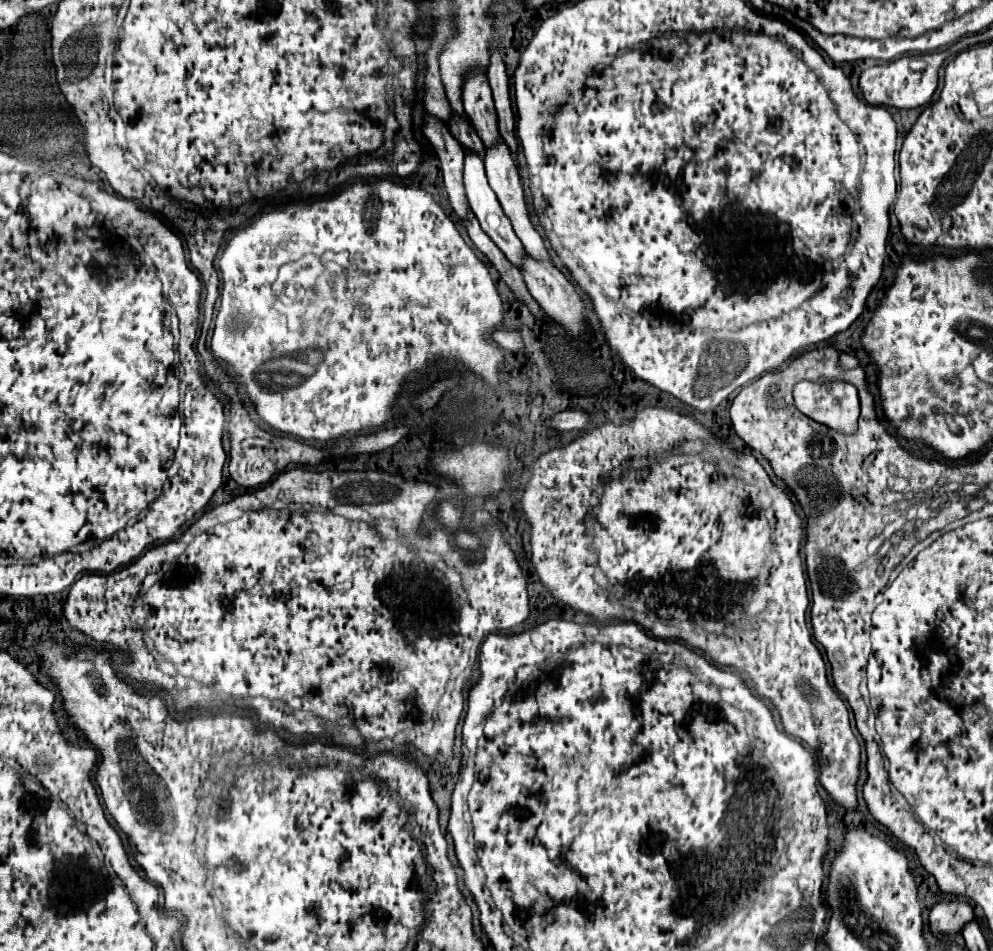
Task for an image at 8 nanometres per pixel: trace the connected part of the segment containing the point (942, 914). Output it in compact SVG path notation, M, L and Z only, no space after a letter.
M954 896L952 900L944 900L932 906L930 910L930 930L936 934L954 934L974 918L972 906L962 898Z

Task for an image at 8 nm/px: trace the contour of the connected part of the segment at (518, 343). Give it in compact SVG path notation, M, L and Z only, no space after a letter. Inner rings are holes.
M504 328L496 330L496 332L492 334L492 338L494 338L494 342L496 342L500 348L510 350L510 352L518 352L518 350L522 350L522 346L524 346L518 332L508 332L508 330L504 330Z

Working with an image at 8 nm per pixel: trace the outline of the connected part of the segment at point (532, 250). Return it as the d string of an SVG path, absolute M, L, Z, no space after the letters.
M498 138L492 146L486 146L486 148L484 148L484 164L486 164L486 176L488 176L488 182L490 182L490 188L496 192L498 202L500 202L500 206L504 208L506 216L510 218L510 222L512 222L512 226L514 226L514 232L516 232L516 236L522 240L526 252L532 254L534 258L550 258L548 252L546 252L546 246L544 246L542 236L534 230L534 226L532 226L532 222L530 222L528 208L526 208L526 202L524 202L522 182L520 182L520 176L518 176L518 168L516 168L516 164L514 164L514 160L512 160L510 148L506 146L506 142L504 142L502 138Z

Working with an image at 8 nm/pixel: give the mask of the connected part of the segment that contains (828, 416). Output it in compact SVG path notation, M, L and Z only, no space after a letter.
M802 380L794 386L796 408L820 424L838 432L854 432L860 416L858 392L850 383L814 384Z

